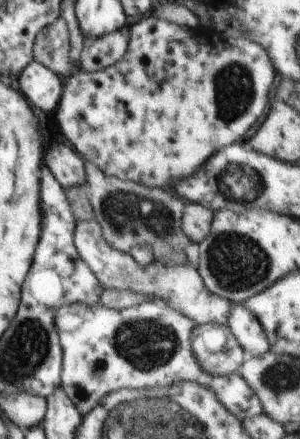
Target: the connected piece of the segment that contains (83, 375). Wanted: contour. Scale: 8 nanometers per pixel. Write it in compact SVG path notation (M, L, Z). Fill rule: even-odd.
M160 299L146 300L122 310L102 306L99 302L66 304L56 310L54 326L63 348L61 387L82 417L111 392L161 389L180 380L210 389L242 421L263 413L260 399L240 374L214 377L201 369L191 345L195 322Z

